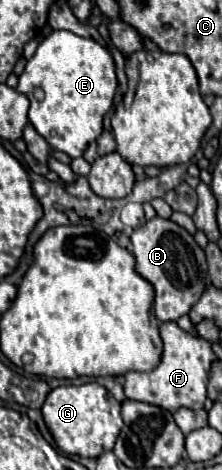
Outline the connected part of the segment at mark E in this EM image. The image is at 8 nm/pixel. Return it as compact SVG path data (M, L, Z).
M53 31L37 47L33 59L27 61L17 91L29 97L29 121L51 149L63 151L71 159L81 157L87 145L101 135L103 117L113 105L117 91L115 63L111 53L95 39L79 37L71 31Z

